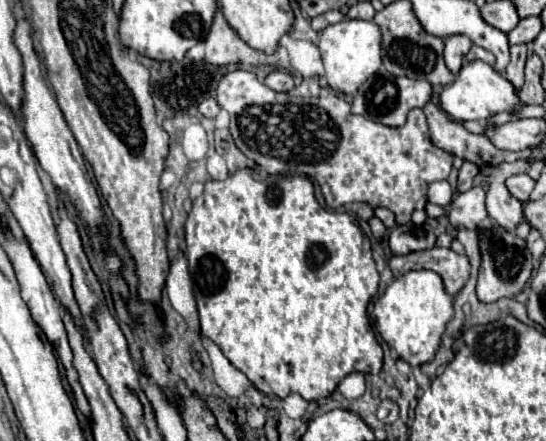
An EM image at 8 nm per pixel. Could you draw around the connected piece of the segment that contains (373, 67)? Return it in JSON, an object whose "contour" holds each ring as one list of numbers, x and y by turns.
{"contour":[[342,20,320,32,318,48,326,68,326,80,332,90,352,96,362,82,376,74,382,66,380,58,380,28,368,20]]}

